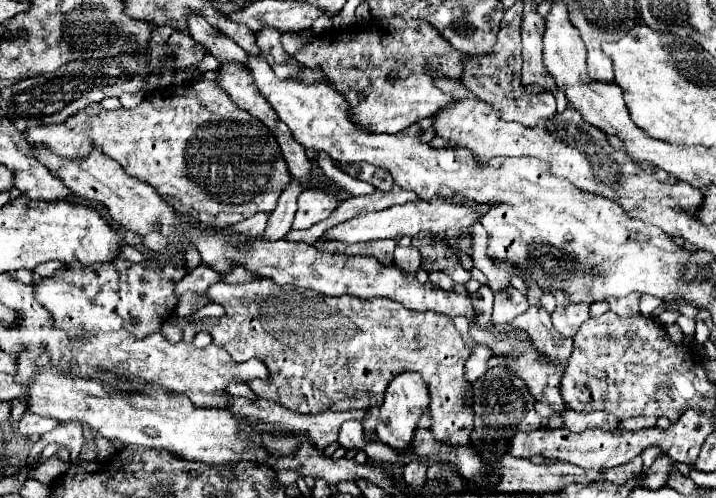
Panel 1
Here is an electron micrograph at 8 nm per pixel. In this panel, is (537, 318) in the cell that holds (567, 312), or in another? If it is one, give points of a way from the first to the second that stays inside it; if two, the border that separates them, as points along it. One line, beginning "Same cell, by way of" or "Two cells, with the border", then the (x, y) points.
Two cells, with the border (551, 315), (551, 320), (554, 324), (554, 327), (562, 335), (565, 335), (569, 338), (573, 338)

